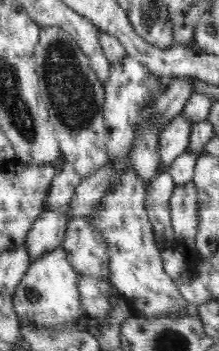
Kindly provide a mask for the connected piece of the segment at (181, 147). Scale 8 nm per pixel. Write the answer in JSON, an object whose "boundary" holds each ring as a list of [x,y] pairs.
{"boundary":[[[176,116],[161,131],[160,138],[160,171],[166,171],[179,154],[185,153],[189,147],[192,122],[185,117]]]}

